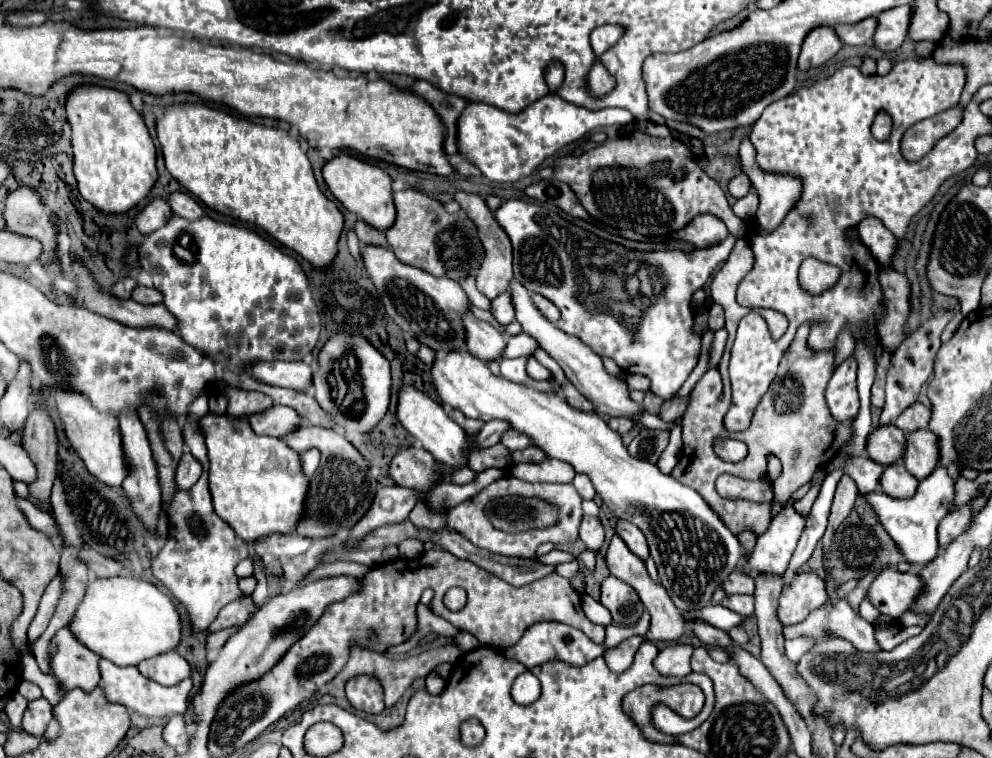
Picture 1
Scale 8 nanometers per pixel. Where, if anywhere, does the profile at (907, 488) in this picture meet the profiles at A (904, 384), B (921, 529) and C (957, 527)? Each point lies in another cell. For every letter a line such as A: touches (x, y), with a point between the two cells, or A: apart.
A: apart
B: touches (901, 497)
C: apart

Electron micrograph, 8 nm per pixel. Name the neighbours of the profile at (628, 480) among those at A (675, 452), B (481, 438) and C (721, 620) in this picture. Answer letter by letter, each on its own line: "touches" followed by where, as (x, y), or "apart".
A: touches (661, 470)
B: touches (501, 419)
C: touches (699, 610)

